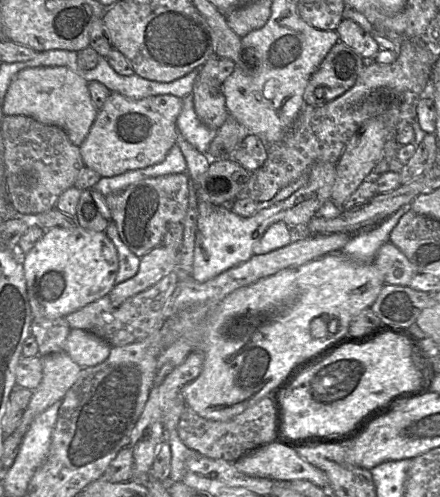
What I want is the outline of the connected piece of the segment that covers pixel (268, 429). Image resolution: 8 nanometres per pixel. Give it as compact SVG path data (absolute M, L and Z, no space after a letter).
M264 396L233 419L214 421L199 416L185 403L177 431L190 449L210 458L235 462L248 452L271 443L274 436L274 405L269 396Z

